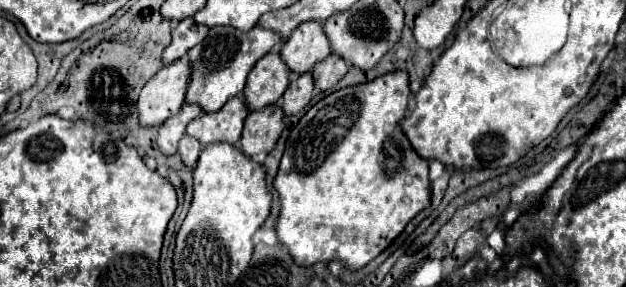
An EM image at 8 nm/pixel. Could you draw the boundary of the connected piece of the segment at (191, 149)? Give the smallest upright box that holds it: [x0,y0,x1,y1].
[179,135,203,167]

